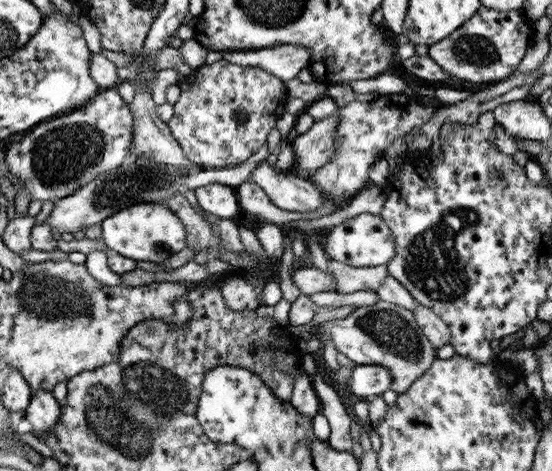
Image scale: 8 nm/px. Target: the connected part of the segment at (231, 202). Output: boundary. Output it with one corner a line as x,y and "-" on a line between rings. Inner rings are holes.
219,184
205,185
195,189
198,205
203,210
218,215
223,219
231,219
241,212
235,189

